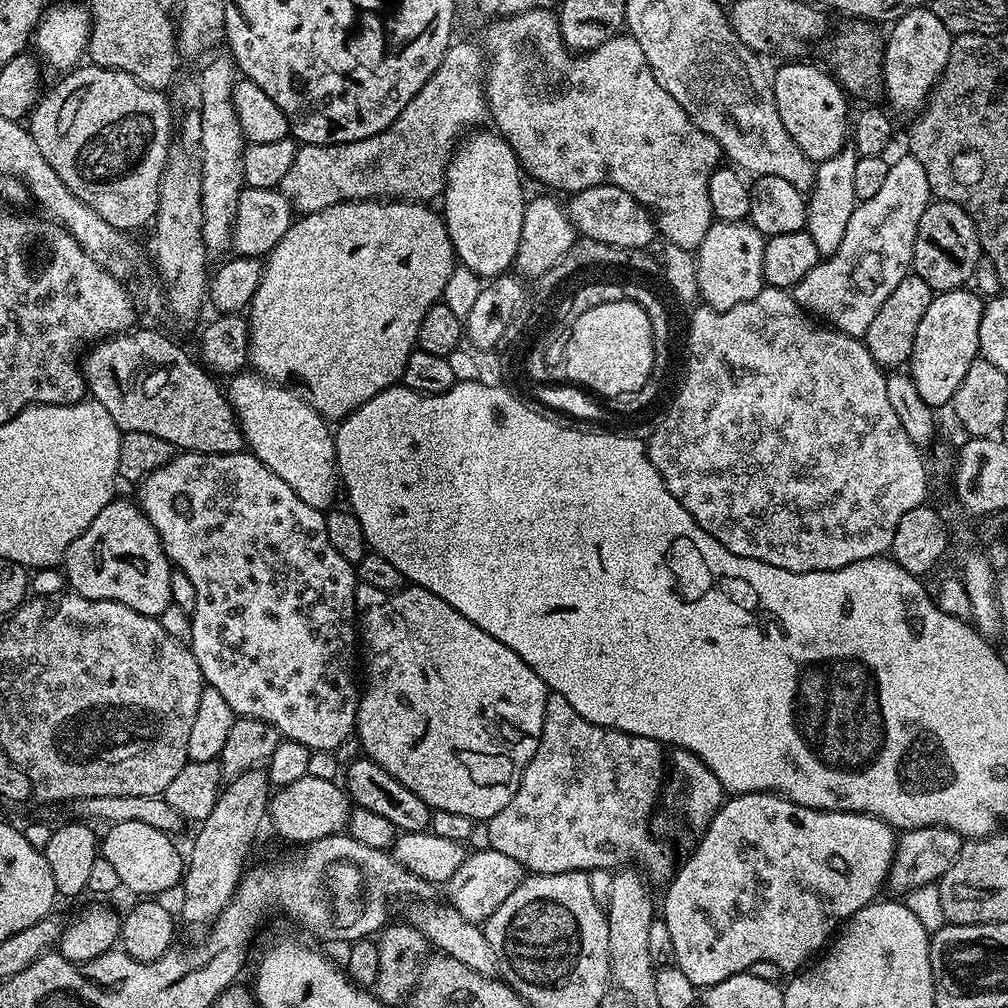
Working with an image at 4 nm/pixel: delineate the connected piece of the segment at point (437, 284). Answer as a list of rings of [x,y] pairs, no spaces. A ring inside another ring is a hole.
[[[377,198],[374,200],[354,200],[346,204],[326,206],[317,212],[309,212],[293,219],[292,225],[282,234],[282,238],[272,247],[263,261],[264,273],[252,302],[246,309],[248,321],[248,354],[255,358],[255,367],[265,377],[276,382],[287,381],[287,376],[296,375],[298,379],[312,384],[310,402],[320,411],[321,416],[332,422],[339,422],[349,416],[355,408],[360,408],[370,398],[380,392],[391,389],[392,383],[399,381],[404,374],[404,367],[410,354],[417,347],[416,339],[422,318],[430,306],[441,303],[446,282],[450,282],[452,269],[457,267],[456,252],[452,248],[452,240],[444,225],[444,217],[424,202],[401,200],[399,198]]]

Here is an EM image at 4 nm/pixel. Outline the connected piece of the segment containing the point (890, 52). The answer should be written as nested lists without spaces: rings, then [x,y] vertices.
[[[931,7],[915,8],[902,14],[891,28],[892,33],[886,36],[884,46],[882,92],[883,95],[888,95],[893,113],[896,111],[916,114],[927,104],[932,89],[946,70],[954,37],[946,30],[946,26],[942,26],[942,22],[938,22]]]

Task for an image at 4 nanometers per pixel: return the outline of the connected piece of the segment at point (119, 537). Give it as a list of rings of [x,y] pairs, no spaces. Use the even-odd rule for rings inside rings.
[[[112,499],[98,518],[70,542],[62,561],[67,587],[82,598],[113,600],[138,610],[138,614],[159,617],[172,604],[170,578],[174,565],[164,553],[158,530],[149,522],[135,499]]]

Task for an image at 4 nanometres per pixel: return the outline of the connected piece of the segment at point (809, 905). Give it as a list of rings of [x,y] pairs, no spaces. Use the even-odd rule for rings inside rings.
[[[742,792],[725,799],[708,827],[703,829],[699,836],[700,841],[697,842],[696,849],[689,854],[688,861],[681,868],[679,865],[672,879],[667,881],[668,893],[664,896],[662,912],[662,919],[670,929],[670,939],[674,942],[675,967],[680,968],[682,974],[686,974],[686,978],[690,978],[690,982],[694,982],[698,990],[709,988],[718,982],[726,982],[726,978],[739,972],[747,972],[750,966],[754,966],[754,962],[763,960],[774,962],[774,966],[778,966],[784,974],[792,974],[803,969],[833,939],[834,933],[844,921],[849,920],[855,912],[862,910],[862,906],[871,904],[881,895],[880,887],[885,887],[898,839],[892,825],[876,816],[867,816],[861,812],[814,810],[795,804],[793,800],[778,796],[775,792]]]

